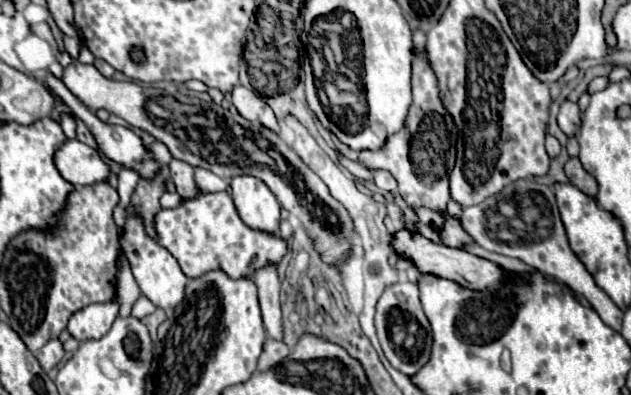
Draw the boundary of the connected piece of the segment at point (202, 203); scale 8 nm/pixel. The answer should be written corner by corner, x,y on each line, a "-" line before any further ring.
228,191
220,193
198,193
192,199
182,199
182,203
176,209
162,209
154,215
154,229
158,235
158,243
168,249
176,261
180,263
182,271
188,273
188,277
202,277
208,271
224,271
232,279
240,277
254,277
256,269
262,269
264,265
278,265
282,257
286,255
286,243
280,237
274,237
270,233
254,231
242,223
238,217
238,211
232,203
232,197

